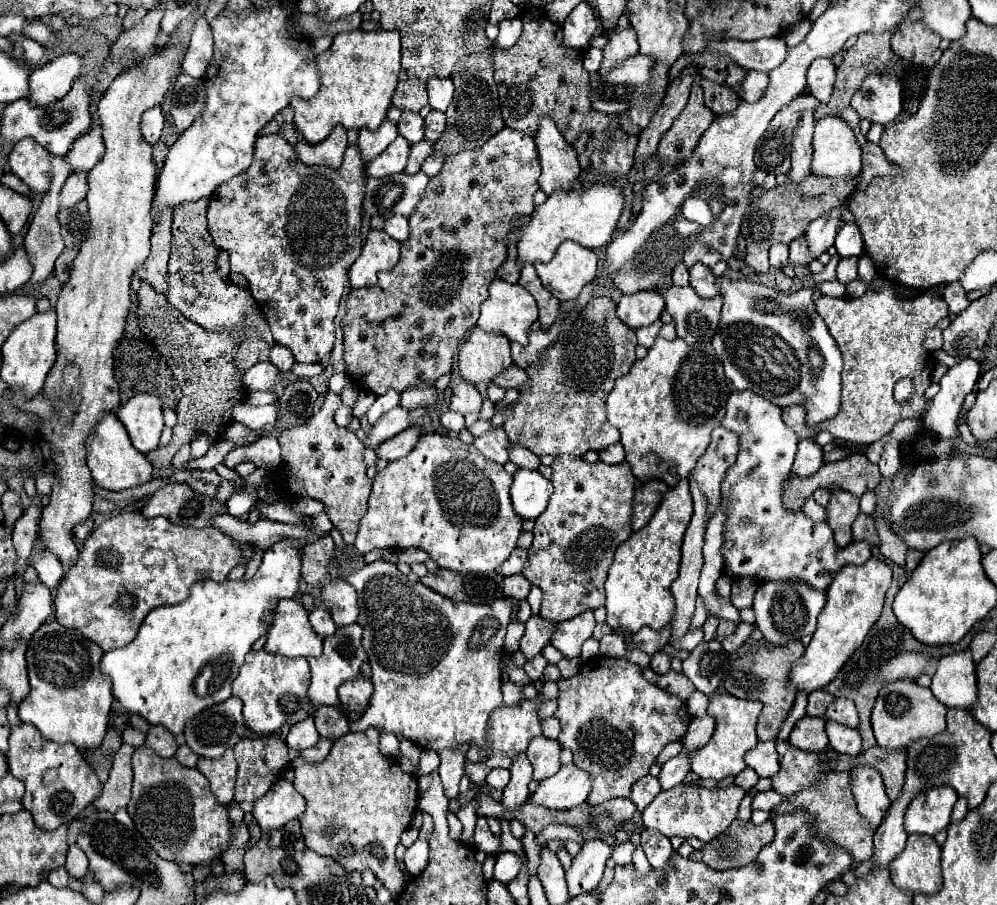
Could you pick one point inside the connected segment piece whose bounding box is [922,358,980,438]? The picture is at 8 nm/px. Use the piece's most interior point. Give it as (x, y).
(941, 418)

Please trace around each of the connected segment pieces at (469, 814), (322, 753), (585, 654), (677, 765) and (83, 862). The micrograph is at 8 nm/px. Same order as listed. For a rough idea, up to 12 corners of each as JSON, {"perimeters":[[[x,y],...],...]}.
{"perimeters":[[[474,800],[456,816],[464,826],[460,840],[474,848],[474,828],[478,820]],[[320,740],[304,750],[306,762],[320,764],[326,760],[332,742]],[[598,640],[582,644],[582,660],[598,656]],[[678,754],[662,764],[658,782],[670,790],[690,772],[690,756]],[[76,844],[70,846],[64,868],[72,878],[88,872],[88,858]]]}

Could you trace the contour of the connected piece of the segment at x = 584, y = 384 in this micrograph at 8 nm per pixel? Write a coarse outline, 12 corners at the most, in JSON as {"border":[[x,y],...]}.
{"border":[[612,298],[572,312],[508,406],[538,458],[620,442],[606,420],[636,334]]}

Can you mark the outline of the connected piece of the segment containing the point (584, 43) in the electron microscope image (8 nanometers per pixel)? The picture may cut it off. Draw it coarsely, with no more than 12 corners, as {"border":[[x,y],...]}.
{"border":[[588,2],[562,24],[564,46],[584,50],[596,30]]}

